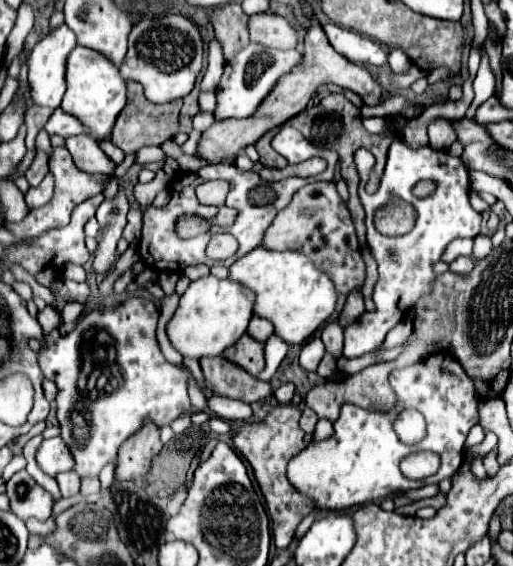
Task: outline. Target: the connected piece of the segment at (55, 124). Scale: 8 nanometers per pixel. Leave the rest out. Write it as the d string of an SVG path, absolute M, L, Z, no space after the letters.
M54 111L44 129L46 129L48 135L62 135L62 137L80 135L80 133L86 131L84 125L78 119L74 119L72 115L68 115L64 111Z

